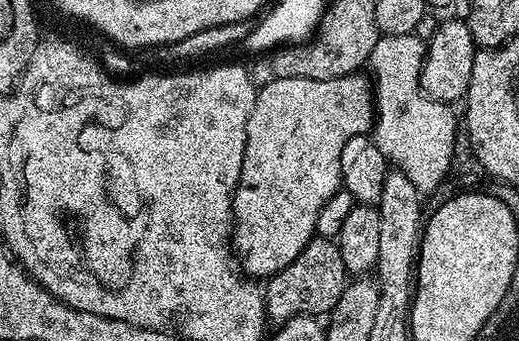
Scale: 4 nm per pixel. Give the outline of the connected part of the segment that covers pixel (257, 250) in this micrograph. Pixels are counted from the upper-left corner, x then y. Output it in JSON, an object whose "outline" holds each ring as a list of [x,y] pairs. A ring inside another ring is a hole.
{"outline":[[[354,74],[343,78],[330,80],[316,80],[315,78],[279,78],[270,79],[269,84],[261,84],[257,90],[255,106],[251,110],[251,118],[247,122],[247,146],[243,154],[243,170],[239,174],[237,189],[233,192],[233,231],[231,233],[231,247],[239,261],[244,275],[249,278],[268,278],[274,276],[283,266],[291,266],[295,258],[309,245],[317,230],[319,210],[327,206],[331,194],[342,191],[341,155],[343,146],[353,136],[366,135],[375,124],[375,93],[371,87],[368,75]]]}

